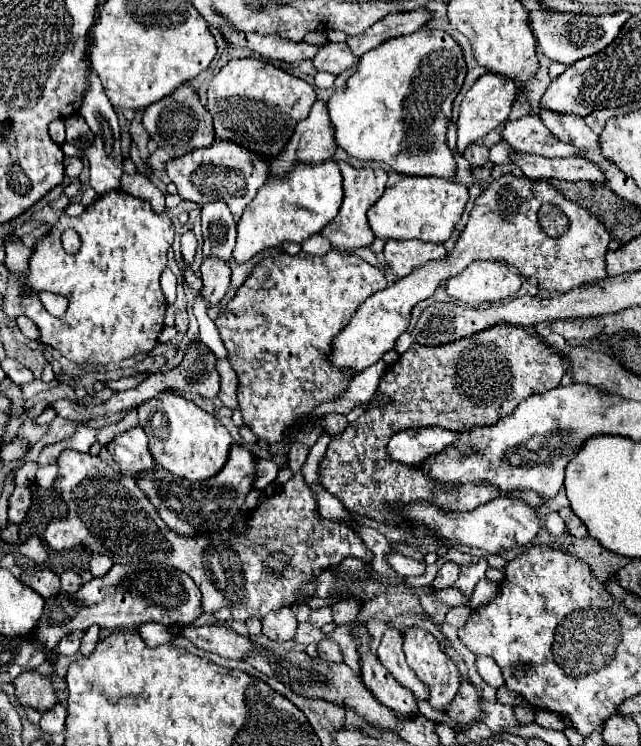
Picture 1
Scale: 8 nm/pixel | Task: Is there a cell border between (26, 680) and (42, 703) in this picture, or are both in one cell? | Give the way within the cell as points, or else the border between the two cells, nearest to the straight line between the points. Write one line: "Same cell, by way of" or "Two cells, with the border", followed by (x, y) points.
Same cell, by way of (39, 690)

